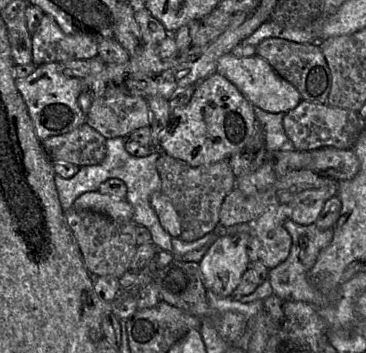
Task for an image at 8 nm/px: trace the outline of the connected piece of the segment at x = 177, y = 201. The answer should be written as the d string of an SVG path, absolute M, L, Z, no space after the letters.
M162 153L156 161L156 169L161 179L161 191L171 200L180 216L181 240L195 241L219 225L221 205L225 197L236 187L237 180L228 160L193 167Z

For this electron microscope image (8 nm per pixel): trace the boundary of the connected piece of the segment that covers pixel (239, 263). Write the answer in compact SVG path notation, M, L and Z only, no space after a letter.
M249 233L223 235L214 240L199 262L207 290L230 297L250 265L247 254Z

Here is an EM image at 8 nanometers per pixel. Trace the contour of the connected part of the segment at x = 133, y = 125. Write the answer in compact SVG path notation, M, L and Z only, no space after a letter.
M108 83L104 93L93 100L84 123L95 129L106 139L127 138L134 130L149 126L151 123L148 101L141 96L129 95L114 84Z

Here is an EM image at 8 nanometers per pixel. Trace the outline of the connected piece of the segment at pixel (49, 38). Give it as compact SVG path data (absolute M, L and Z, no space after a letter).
M44 15L32 37L32 63L89 60L97 56L98 43L87 35L66 34L50 15Z

